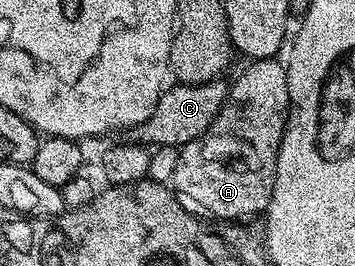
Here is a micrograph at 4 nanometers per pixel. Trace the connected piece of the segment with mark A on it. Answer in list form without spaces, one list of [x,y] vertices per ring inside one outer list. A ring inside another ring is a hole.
[[[276,58],[271,60],[253,60],[247,66],[249,68],[246,69],[236,81],[231,81],[228,89],[228,101],[222,106],[222,110],[214,118],[214,122],[211,126],[209,126],[209,128],[207,128],[198,138],[194,138],[194,142],[190,142],[179,149],[180,157],[178,158],[178,166],[174,170],[170,184],[176,193],[177,200],[180,201],[180,205],[182,205],[187,212],[191,212],[193,216],[211,218],[216,222],[221,222],[220,220],[244,220],[247,216],[258,215],[259,212],[260,215],[267,213],[268,203],[272,200],[272,187],[274,186],[274,174],[276,173],[276,159],[278,158],[280,143],[284,137],[284,129],[288,127],[288,103],[290,102],[290,94],[288,93],[288,70],[287,67]],[[231,160],[237,160],[244,168],[231,168],[231,166],[228,165]]]

